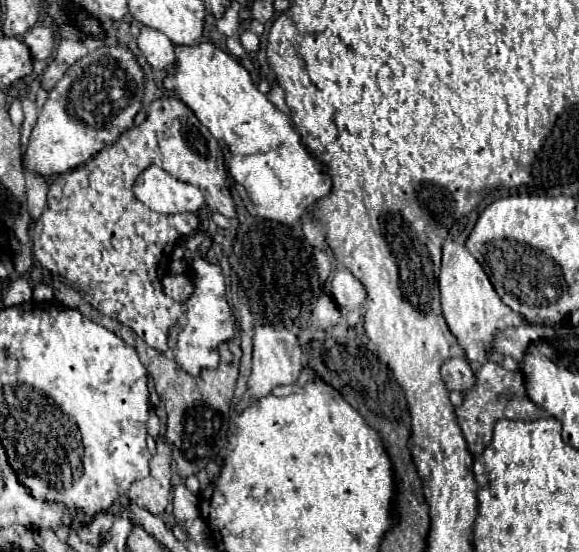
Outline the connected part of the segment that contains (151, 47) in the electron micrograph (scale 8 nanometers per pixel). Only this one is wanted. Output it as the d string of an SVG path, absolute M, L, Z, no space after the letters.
M140 27L136 43L138 43L138 49L142 51L142 55L146 57L146 61L154 69L166 71L174 65L174 45L164 33L160 33L152 27Z

